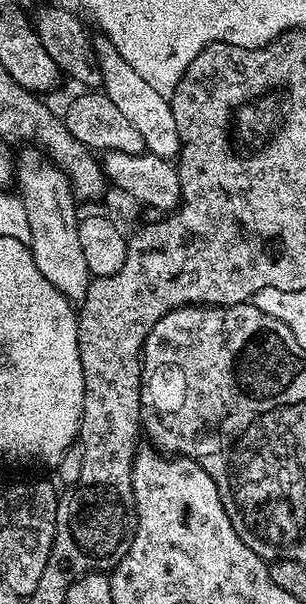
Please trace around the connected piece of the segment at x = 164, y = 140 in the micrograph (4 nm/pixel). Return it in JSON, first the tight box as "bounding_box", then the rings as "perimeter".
{"bounding_box":[91,34,179,160],"perimeter":[[[96,34],[91,39],[96,55],[96,64],[100,68],[100,81],[104,95],[110,98],[110,102],[114,102],[114,106],[118,106],[120,113],[137,128],[138,134],[142,134],[142,142],[147,151],[152,152],[158,158],[166,158],[167,160],[179,157],[178,125],[174,122],[169,97],[158,94],[158,90],[152,89],[127,64],[126,58],[122,58],[122,54],[118,54],[114,42],[110,42],[108,36]]]}

